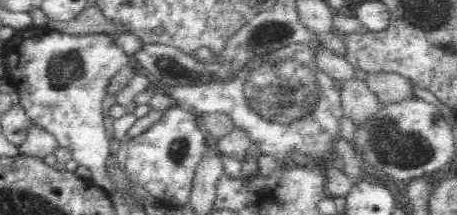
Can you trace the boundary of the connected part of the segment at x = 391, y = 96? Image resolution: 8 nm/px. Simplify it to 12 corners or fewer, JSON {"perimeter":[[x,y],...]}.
{"perimeter":[[396,72],[368,74],[382,104],[418,98],[410,79]]}

